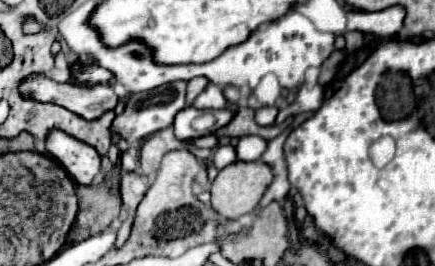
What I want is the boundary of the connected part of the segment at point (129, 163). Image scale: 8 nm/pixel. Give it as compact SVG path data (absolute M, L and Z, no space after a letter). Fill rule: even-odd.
M132 149L122 151L122 155L120 155L120 169L124 169L124 171L136 171L136 167L138 167L136 153Z

